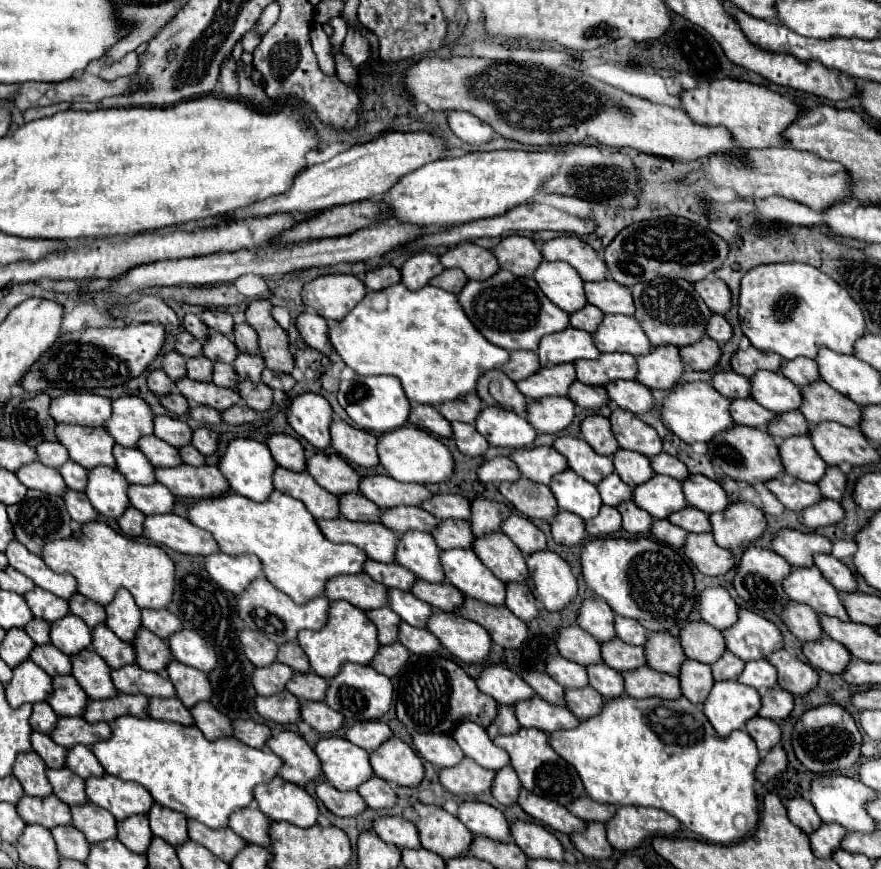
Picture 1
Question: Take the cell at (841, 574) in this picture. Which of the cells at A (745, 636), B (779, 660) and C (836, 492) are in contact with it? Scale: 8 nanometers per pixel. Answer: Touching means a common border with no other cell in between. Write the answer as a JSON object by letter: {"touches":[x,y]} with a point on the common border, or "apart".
{"A":"apart","B":"apart","C":"apart"}

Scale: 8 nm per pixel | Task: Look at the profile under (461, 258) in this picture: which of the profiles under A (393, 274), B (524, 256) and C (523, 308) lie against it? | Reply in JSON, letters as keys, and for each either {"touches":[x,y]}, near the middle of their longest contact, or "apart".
{"A":"apart","B":{"touches":[495,258]},"C":{"touches":[483,279]}}

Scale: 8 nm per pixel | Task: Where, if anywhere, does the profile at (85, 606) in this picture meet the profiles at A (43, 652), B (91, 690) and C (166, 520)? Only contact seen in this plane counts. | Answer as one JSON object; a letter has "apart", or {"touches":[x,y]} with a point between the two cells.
{"A":"apart","B":"apart","C":"apart"}

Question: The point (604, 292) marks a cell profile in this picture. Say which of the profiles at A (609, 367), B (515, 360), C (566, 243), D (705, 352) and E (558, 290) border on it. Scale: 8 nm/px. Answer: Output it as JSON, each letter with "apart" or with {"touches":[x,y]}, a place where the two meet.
{"A":"apart","B":"apart","C":{"touches":[596,280]},"D":"apart","E":{"touches":[584,292]}}

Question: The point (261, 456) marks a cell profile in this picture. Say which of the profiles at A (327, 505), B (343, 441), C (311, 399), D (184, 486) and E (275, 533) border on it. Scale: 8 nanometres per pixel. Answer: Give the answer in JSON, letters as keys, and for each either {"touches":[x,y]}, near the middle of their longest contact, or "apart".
{"A":{"touches":[272,476]},"B":"apart","C":"apart","D":{"touches":[224,477]},"E":{"touches":[249,497]}}

